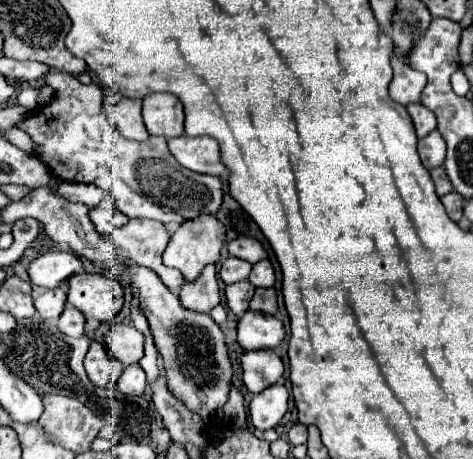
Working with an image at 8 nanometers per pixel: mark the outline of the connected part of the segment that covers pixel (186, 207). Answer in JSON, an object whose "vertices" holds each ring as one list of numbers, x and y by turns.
{"vertices":[[49,72,45,76,45,82,57,92,55,100,49,106,43,106,45,110,49,108,53,116,49,114,49,118,41,118,41,112,33,112,33,116,19,124,19,128,25,130,39,144,39,158,51,164,51,168,55,170,53,174,57,174,61,180,101,186,103,192,113,194,117,208,121,208,125,216,153,218,165,222,167,226,179,226,185,220,193,220,201,214,215,214,219,210,223,202,221,180,217,176,197,174,181,168,179,162,171,156,165,138,151,136,147,142,133,142,123,138,119,130,115,130,115,126,107,120,107,116,103,116,103,88,99,84,81,84,73,74,63,72]]}

